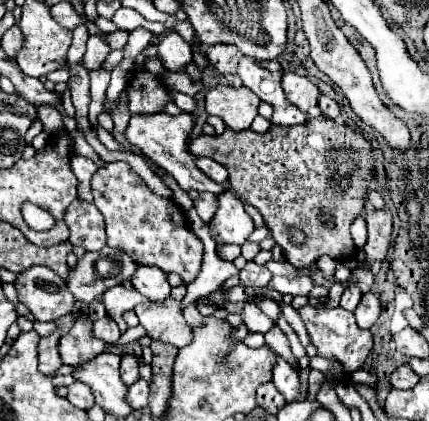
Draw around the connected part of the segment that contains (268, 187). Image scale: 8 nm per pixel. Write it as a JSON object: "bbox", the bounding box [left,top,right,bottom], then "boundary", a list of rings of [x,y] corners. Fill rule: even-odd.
{"bbox":[189,118,373,268],"boundary":[[[311,118],[301,126],[271,126],[267,132],[259,134],[253,130],[225,130],[221,136],[205,136],[191,140],[189,152],[193,156],[207,156],[219,162],[229,170],[229,184],[243,204],[255,206],[267,228],[271,230],[273,240],[283,248],[285,260],[295,268],[305,268],[321,256],[331,256],[335,260],[349,260],[357,254],[357,246],[349,234],[349,226],[355,216],[361,214],[365,206],[367,182],[365,176],[373,172],[373,154],[371,144],[355,130],[347,126],[337,126],[329,118]],[[297,226],[305,232],[307,240],[301,246],[289,242],[287,228]]]}

